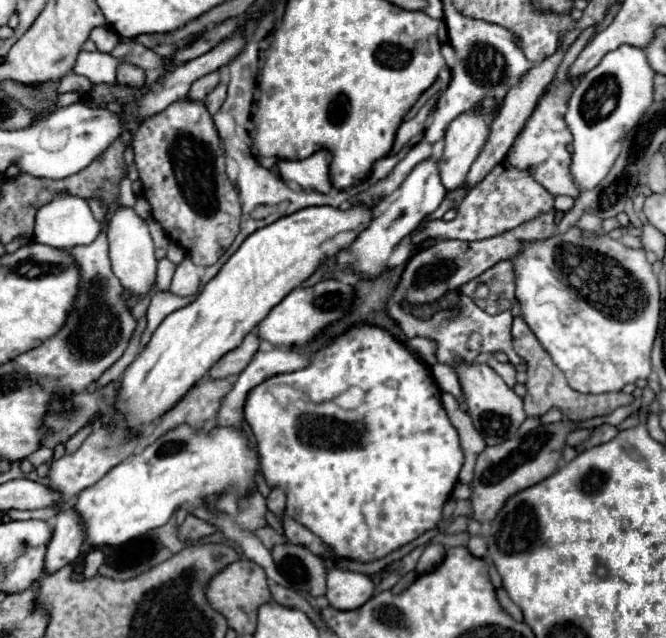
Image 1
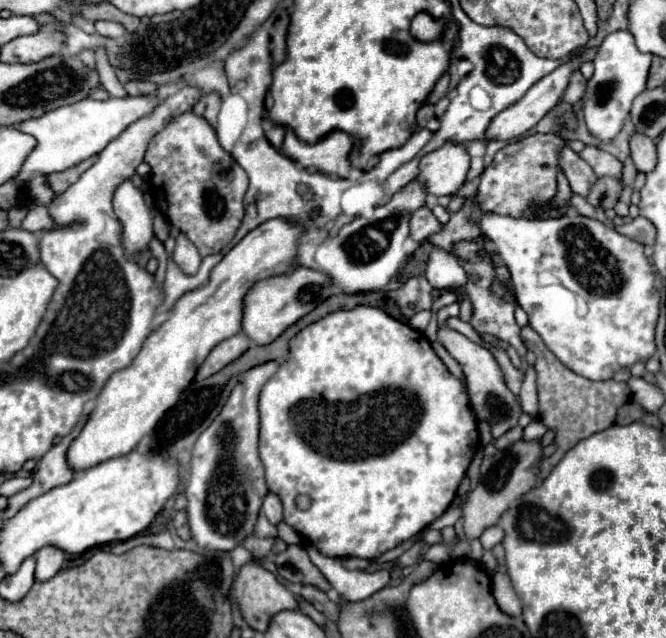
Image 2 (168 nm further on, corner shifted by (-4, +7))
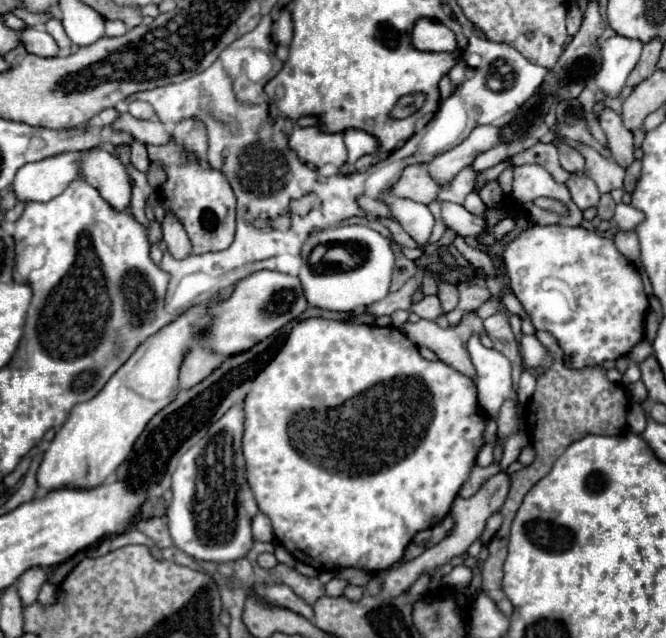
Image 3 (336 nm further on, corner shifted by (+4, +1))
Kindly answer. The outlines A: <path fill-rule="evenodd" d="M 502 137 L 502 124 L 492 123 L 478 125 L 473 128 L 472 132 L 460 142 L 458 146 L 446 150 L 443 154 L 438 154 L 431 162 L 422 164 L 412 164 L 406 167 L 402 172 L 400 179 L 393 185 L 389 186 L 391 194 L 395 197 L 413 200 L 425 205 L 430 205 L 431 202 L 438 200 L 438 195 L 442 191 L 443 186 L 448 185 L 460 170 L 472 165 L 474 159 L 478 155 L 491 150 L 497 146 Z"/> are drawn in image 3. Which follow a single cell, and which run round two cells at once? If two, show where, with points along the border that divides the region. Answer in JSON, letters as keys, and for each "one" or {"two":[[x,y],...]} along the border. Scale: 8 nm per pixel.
{"A":{"two":[[427,164],[427,171],[442,186]]}}

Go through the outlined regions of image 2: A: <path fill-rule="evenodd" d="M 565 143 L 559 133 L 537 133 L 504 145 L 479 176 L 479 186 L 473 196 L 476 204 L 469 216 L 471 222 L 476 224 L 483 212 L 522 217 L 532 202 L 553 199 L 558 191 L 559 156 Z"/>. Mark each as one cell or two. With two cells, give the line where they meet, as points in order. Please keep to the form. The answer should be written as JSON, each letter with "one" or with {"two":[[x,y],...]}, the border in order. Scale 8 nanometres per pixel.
{"A":"one"}

